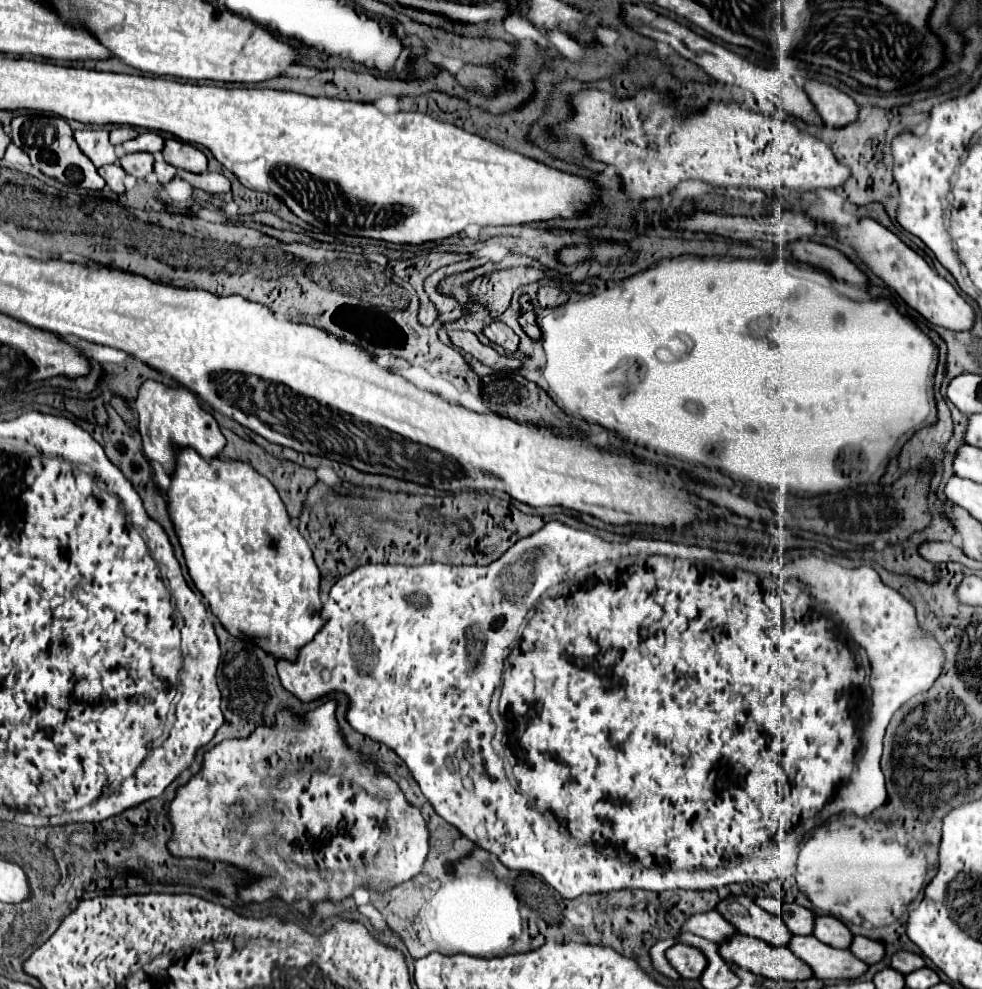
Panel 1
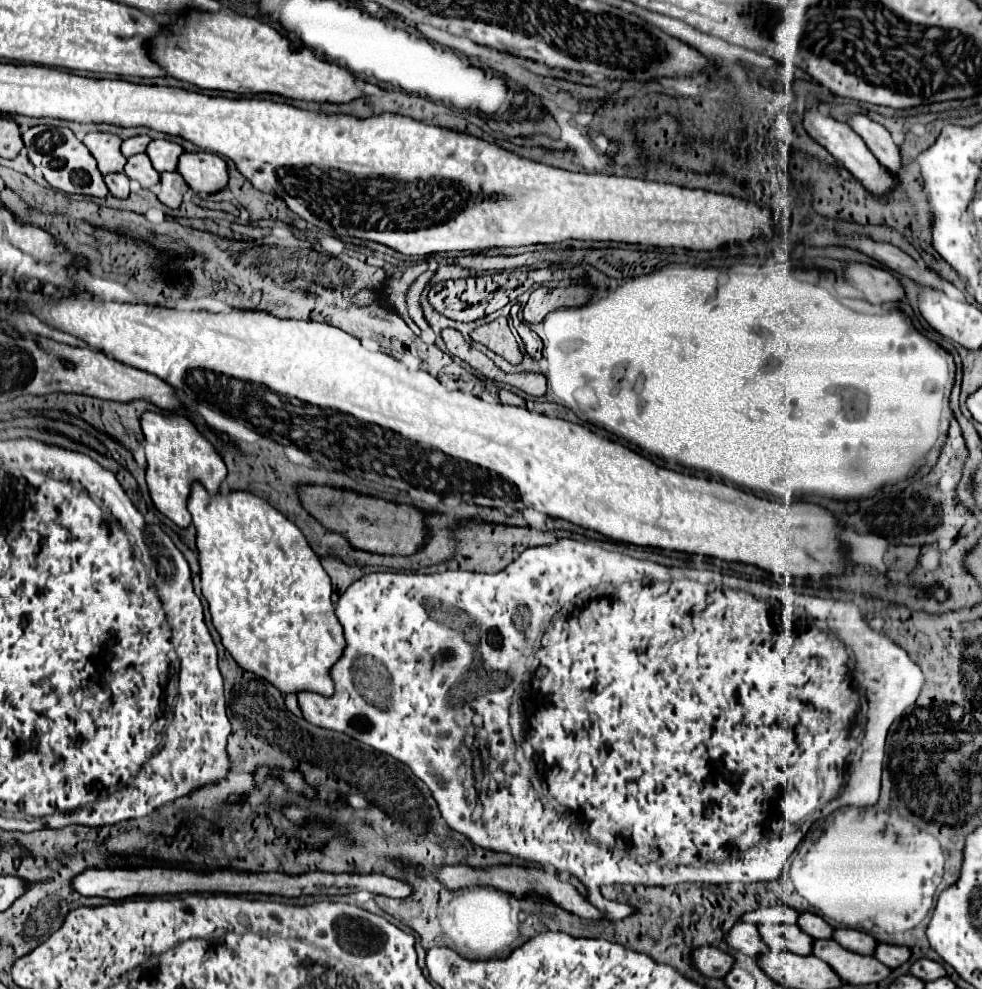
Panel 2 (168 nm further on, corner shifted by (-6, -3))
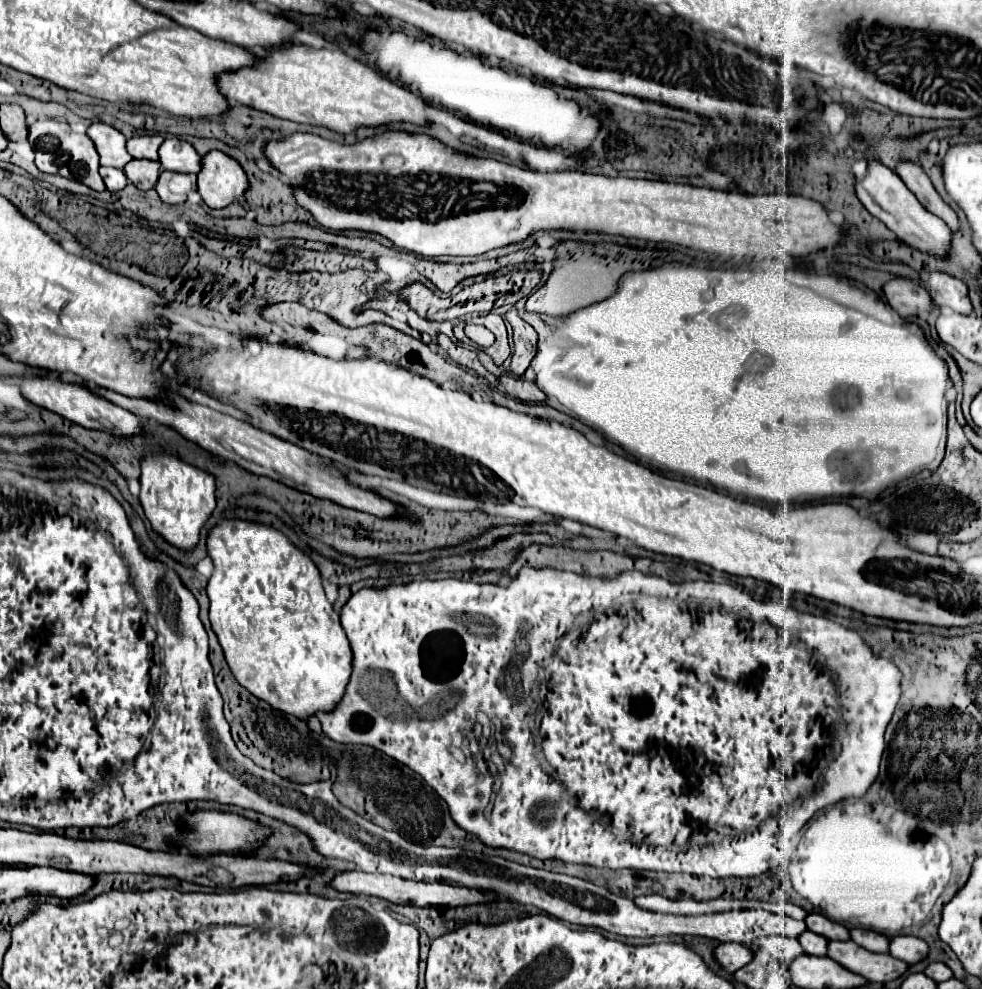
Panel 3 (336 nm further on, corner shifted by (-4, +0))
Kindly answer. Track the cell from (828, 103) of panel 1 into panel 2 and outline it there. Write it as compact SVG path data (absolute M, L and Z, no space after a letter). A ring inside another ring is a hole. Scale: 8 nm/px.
M849 114L847 124L861 136L861 140L867 144L871 154L891 172L899 170L901 158L899 158L899 148L893 142L891 134L871 118L863 114Z

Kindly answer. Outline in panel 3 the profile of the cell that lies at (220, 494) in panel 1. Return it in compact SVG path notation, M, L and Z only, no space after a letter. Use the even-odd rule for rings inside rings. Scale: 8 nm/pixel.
M221 521L211 529L207 549L215 565L207 585L207 595L211 599L209 619L239 685L257 699L269 703L275 711L303 721L311 715L335 709L351 677L353 653L339 615L325 599L315 563L277 529L249 521Z

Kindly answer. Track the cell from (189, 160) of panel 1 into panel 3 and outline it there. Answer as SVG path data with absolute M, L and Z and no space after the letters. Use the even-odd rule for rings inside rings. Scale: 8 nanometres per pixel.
M209 151L203 157L203 169L197 179L199 195L211 209L223 209L241 199L249 185L241 165L221 151Z

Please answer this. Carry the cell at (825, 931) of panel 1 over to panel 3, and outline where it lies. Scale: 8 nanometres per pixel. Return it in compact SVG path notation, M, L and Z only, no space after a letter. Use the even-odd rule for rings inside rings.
M861 927L859 929L851 929L851 939L857 945L861 945L861 947L873 951L873 953L887 953L889 941L891 941L883 933L877 933L877 931L871 931L871 929L861 929Z

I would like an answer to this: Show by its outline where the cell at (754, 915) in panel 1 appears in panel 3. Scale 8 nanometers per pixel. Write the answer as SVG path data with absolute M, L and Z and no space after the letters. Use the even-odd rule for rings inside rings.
M805 931L801 937L799 937L799 943L801 947L805 949L807 955L819 955L819 957L825 957L827 955L827 937L823 935L817 935L817 933L811 933L811 931Z

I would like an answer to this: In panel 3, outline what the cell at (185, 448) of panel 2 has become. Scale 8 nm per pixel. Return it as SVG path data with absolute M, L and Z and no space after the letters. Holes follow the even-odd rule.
M157 455L141 461L141 507L153 531L169 545L191 551L199 543L201 527L207 523L215 509L215 479L175 457Z

